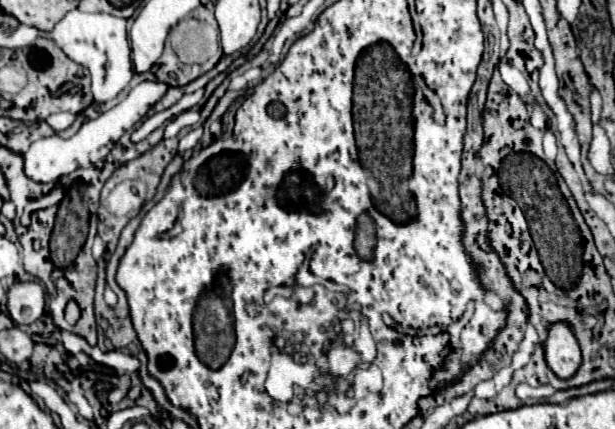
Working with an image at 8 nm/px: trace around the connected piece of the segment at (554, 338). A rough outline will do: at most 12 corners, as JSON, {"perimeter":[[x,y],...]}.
{"perimeter":[[551,327],[545,359],[559,379],[581,367],[581,349],[571,327]]}

